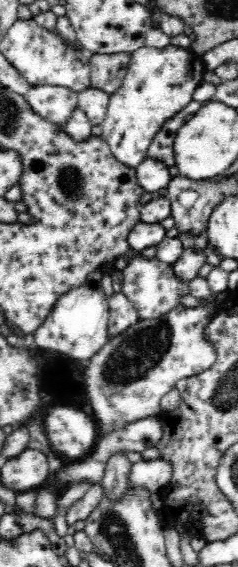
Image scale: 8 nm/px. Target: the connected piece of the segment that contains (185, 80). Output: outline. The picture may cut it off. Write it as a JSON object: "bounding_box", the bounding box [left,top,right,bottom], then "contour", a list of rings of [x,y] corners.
{"bounding_box":[101,45,206,169],"contour":[[[173,45],[165,47],[165,49],[143,46],[131,54],[127,74],[121,87],[110,95],[106,118],[102,123],[101,138],[108,144],[117,161],[125,167],[135,169],[144,160],[145,149],[160,131],[163,121],[169,119],[173,113],[177,113],[181,107],[185,107],[192,100],[192,93],[203,82],[202,78],[206,72],[199,54]]]}

